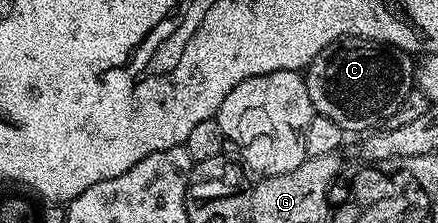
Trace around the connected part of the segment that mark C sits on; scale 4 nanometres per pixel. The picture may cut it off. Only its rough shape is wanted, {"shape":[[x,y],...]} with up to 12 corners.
{"shape":[[343,39],[304,70],[315,114],[374,131],[415,88],[405,49]]}

